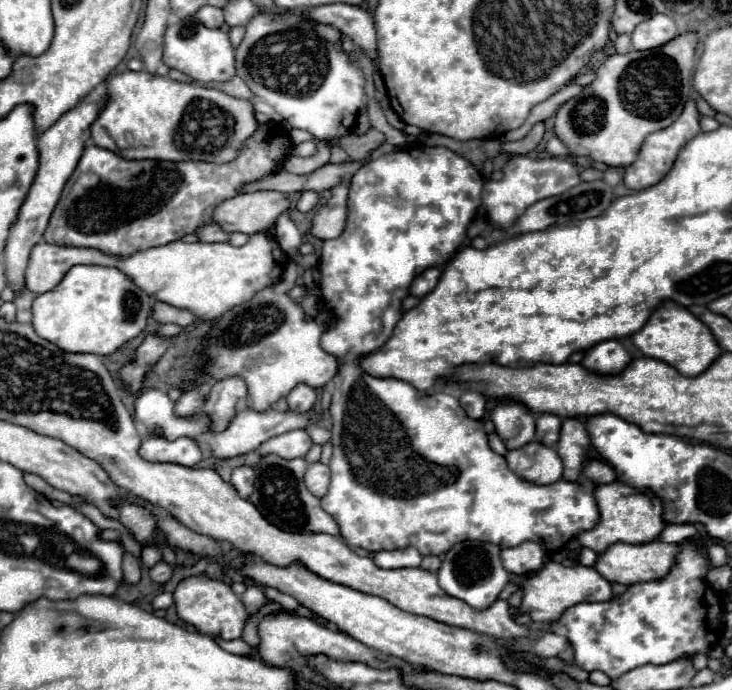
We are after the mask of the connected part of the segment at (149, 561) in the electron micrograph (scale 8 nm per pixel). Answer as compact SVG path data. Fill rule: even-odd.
M145 547L145 549L143 549L143 555L141 555L141 561L143 561L143 565L145 565L147 569L151 569L155 563L161 561L159 549L157 549L157 547Z

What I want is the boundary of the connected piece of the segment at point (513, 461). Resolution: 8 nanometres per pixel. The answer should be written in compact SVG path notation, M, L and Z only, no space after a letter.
M531 441L525 447L509 451L505 459L509 469L517 477L535 485L557 483L563 475L561 457L557 457L557 451L537 441Z

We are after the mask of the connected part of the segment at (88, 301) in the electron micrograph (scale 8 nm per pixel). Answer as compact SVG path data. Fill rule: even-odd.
M75 265L49 293L33 301L33 329L67 353L93 353L99 357L115 353L147 327L151 297L133 285L119 269L97 265Z

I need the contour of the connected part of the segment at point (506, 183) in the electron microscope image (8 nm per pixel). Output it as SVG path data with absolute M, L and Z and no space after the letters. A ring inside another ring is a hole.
M525 155L511 157L503 167L503 179L485 183L483 207L487 211L487 217L497 229L507 229L525 211L525 205L533 205L539 197L561 195L565 193L565 189L571 189L573 185L579 183L581 183L579 171L573 163L569 163L569 159L559 159L559 157L531 159Z

